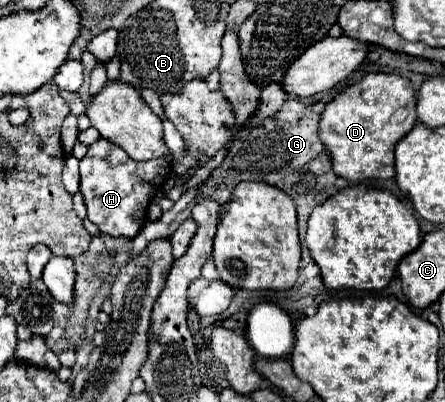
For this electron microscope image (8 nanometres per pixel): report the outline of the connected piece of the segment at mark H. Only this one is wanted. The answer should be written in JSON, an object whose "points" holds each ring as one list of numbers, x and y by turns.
{"points":[[98,139,88,147,86,157,80,161,80,193,88,207,88,219,100,233,112,237,134,239,146,221,146,209,156,191,162,189,170,173,172,157,154,161,134,161,124,149,118,149,106,139]]}

